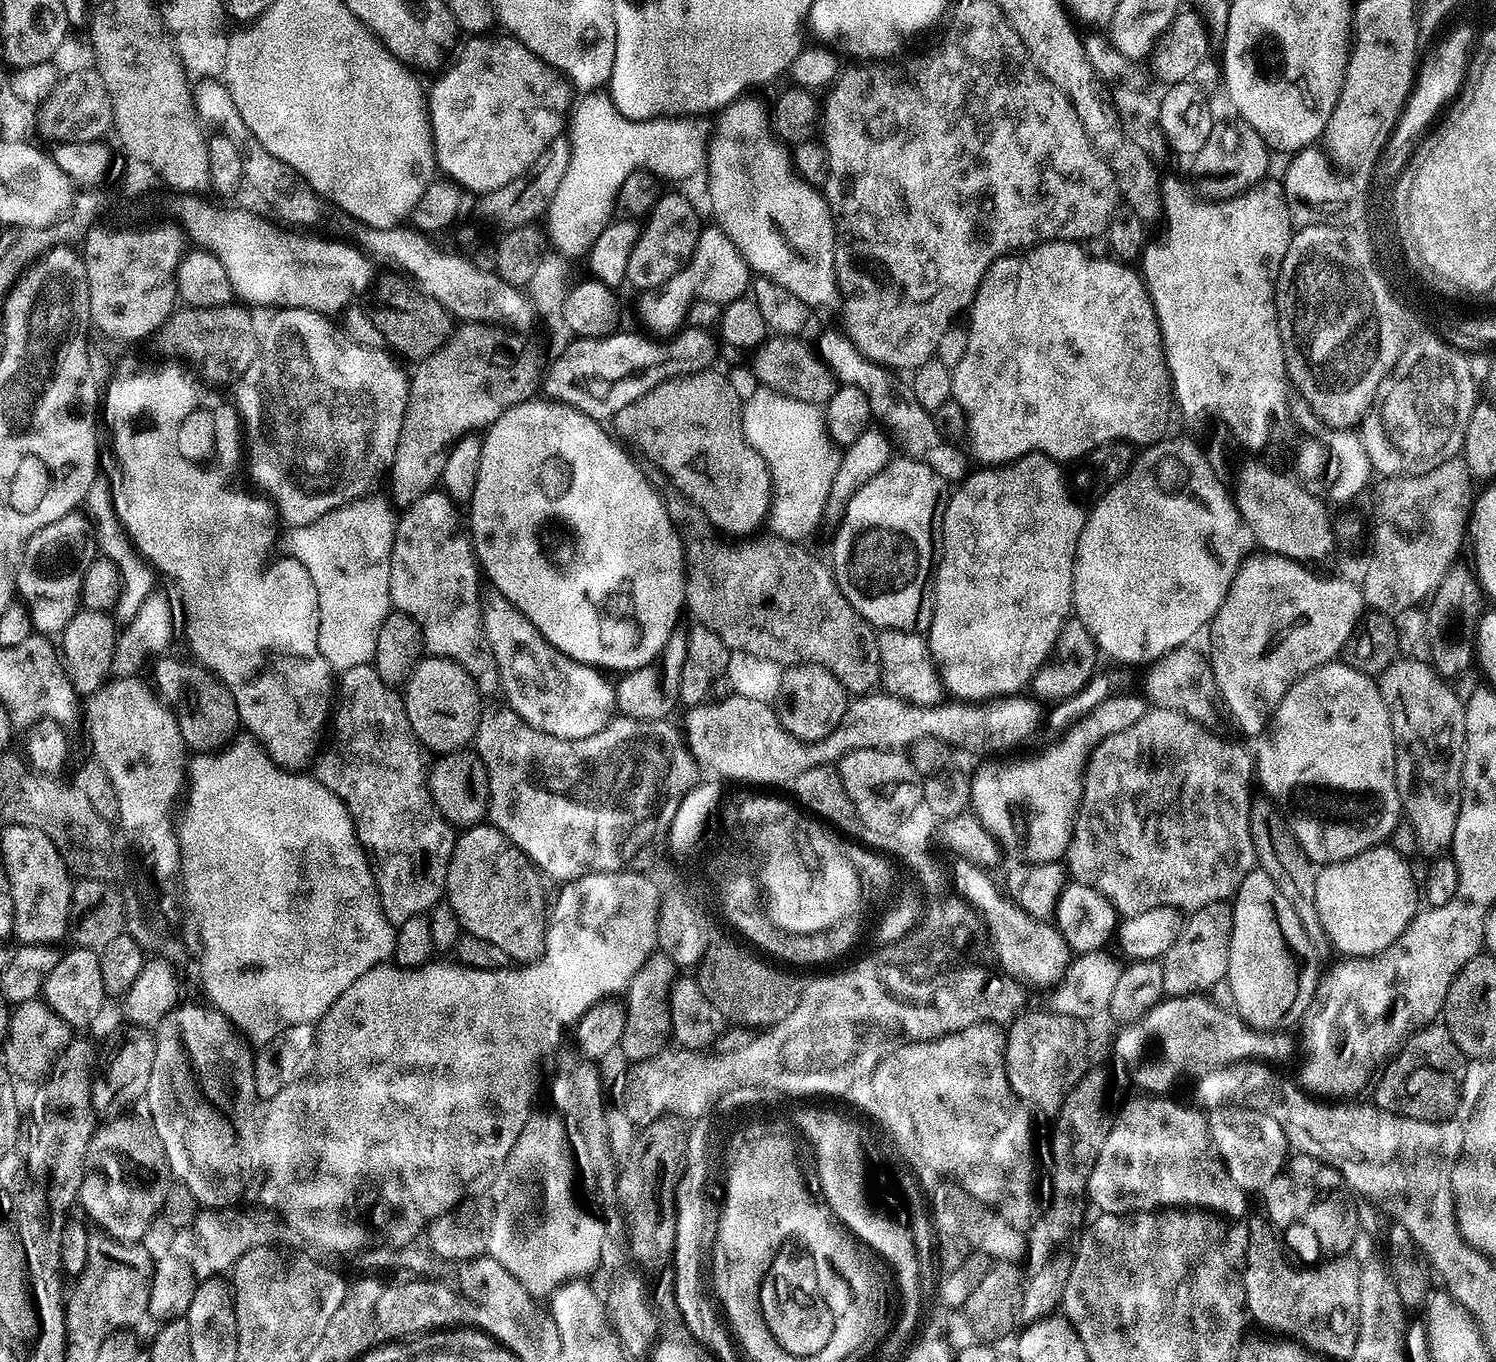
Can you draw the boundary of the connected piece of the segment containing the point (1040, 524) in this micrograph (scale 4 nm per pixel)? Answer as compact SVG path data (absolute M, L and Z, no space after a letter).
M1031 452L1022 458L1012 461L1011 464L1001 464L999 466L984 466L979 470L973 471L971 474L964 477L955 485L954 491L948 497L948 505L946 506L946 514L942 522L942 530L940 531L940 564L936 568L936 609L932 615L932 624L928 627L926 639L928 649L932 651L932 661L936 664L936 669L940 672L940 679L944 682L944 687L949 693L952 692L957 701L960 702L983 702L986 700L995 700L997 696L1015 696L1023 693L1025 689L1031 685L1033 674L1044 664L1045 660L1051 655L1053 648L1056 646L1056 639L1060 636L1060 631L1064 629L1064 623L1073 615L1074 609L1072 606L1072 579L1074 578L1074 562L1076 561L1076 551L1078 550L1078 538L1082 534L1082 526L1086 526L1088 521L1088 512L1083 508L1078 501L1072 497L1072 492L1068 489L1068 484L1064 481L1064 472L1059 463L1050 459L1048 456L1043 456L1041 452Z

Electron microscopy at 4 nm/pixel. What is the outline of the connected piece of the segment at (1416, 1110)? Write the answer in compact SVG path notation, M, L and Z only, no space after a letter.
M1433 1022L1408 1037L1404 1047L1388 1061L1379 1073L1376 1084L1375 1107L1395 1116L1419 1120L1446 1120L1457 1115L1460 1087L1464 1084L1466 1057L1458 1050L1454 1038L1443 1022Z

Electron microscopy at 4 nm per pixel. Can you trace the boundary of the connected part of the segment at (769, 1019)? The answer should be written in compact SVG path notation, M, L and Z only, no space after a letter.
M732 944L725 948L712 946L701 956L695 969L697 972L694 973L694 979L702 994L706 994L706 998L710 998L710 1002L718 1006L725 1021L733 1025L760 1028L777 1024L800 1001L801 981L796 981L788 972L779 972L778 969L763 964L759 960L761 957L756 956L747 956Z

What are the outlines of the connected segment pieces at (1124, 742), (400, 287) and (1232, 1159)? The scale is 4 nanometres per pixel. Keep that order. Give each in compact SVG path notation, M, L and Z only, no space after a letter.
M1149 707L1134 722L1134 726L1126 726L1118 734L1106 738L1092 751L1088 765L1084 767L1084 789L1080 799L1080 808L1076 819L1072 822L1072 837L1066 853L1068 875L1075 883L1085 884L1098 894L1102 894L1116 908L1120 918L1146 914L1146 910L1158 910L1158 906L1179 908L1185 913L1197 912L1202 906L1210 906L1210 902L1231 901L1236 895L1238 886L1257 867L1254 842L1251 840L1250 814L1254 793L1254 760L1248 753L1236 744L1215 736L1216 732L1192 721L1186 714L1178 710Z
M388 274L371 285L372 301L366 304L368 316L378 328L385 345L401 352L411 362L419 362L431 352L437 352L454 331L453 317L438 302L429 300L419 288L403 275Z
M1255 1114L1236 1115L1240 1116L1224 1116L1221 1120L1211 1121L1212 1145L1232 1181L1243 1188L1245 1193L1259 1193L1278 1175L1289 1159L1290 1149L1286 1142L1286 1134L1282 1134L1282 1126L1278 1126L1274 1118Z

